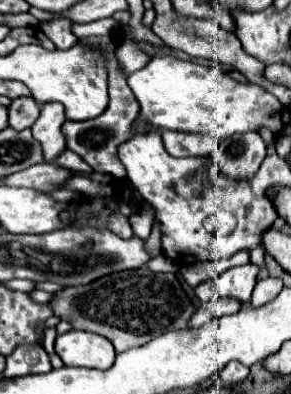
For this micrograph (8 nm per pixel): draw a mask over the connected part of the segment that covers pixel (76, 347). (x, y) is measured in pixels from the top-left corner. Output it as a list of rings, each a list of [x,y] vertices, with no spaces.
[[[69,330],[65,334],[59,334],[55,340],[55,352],[65,362],[65,366],[107,370],[115,362],[113,344],[93,332]]]

